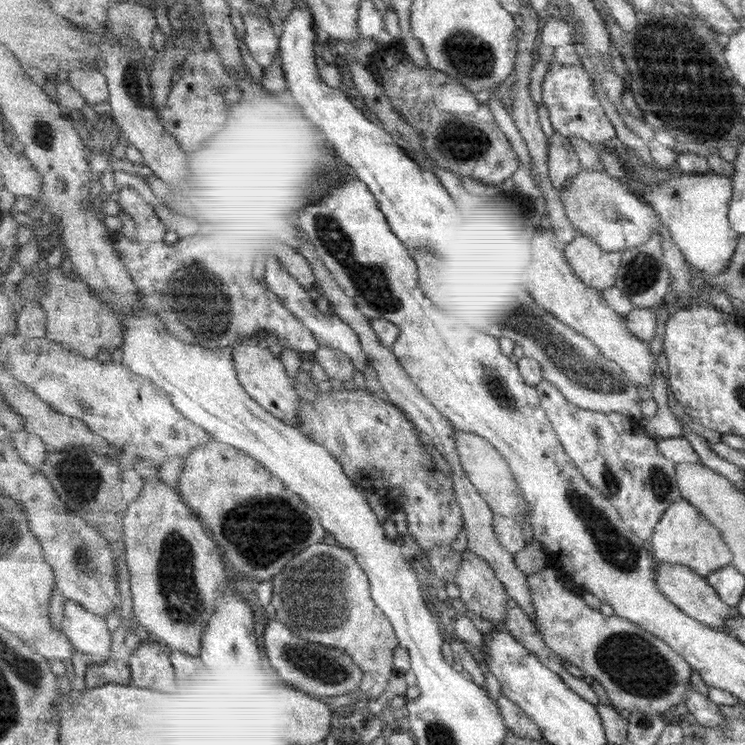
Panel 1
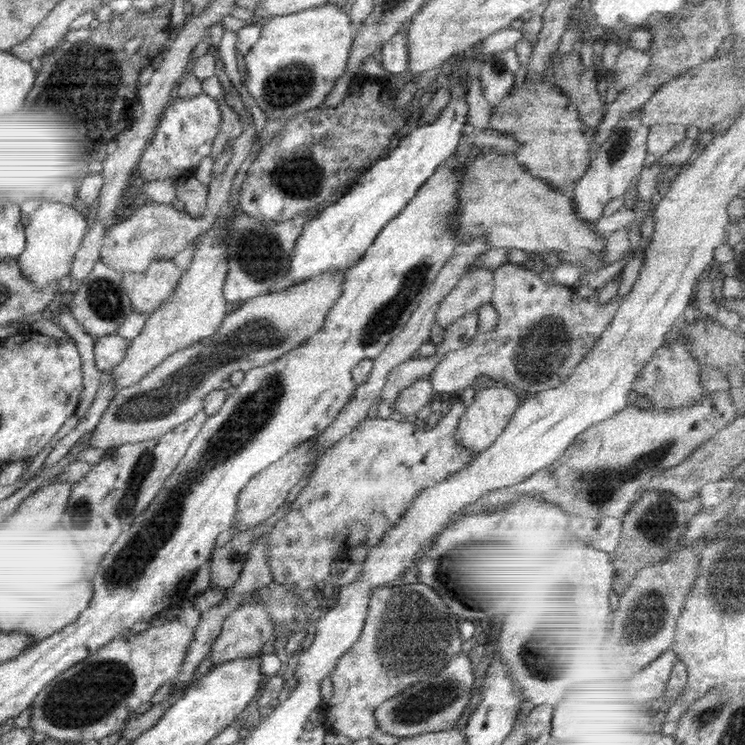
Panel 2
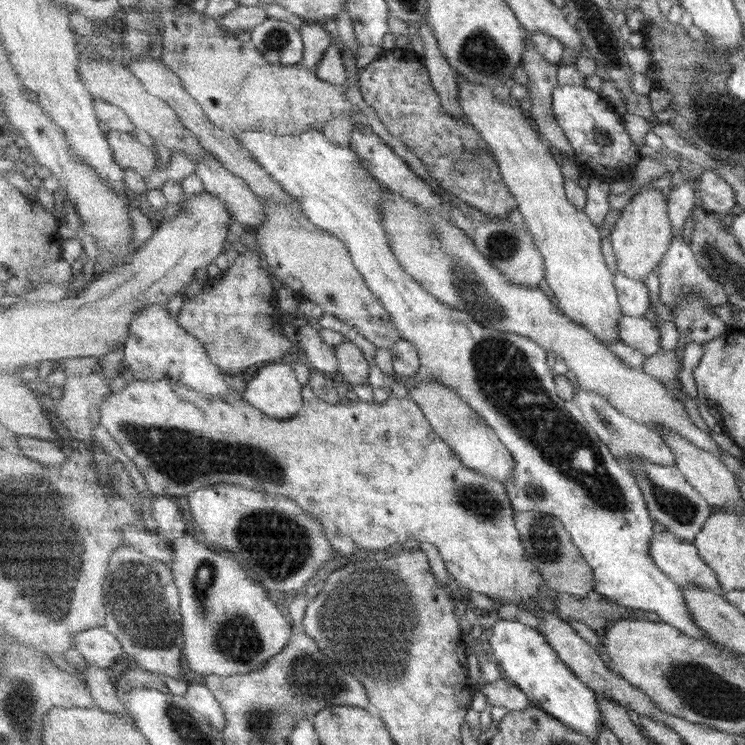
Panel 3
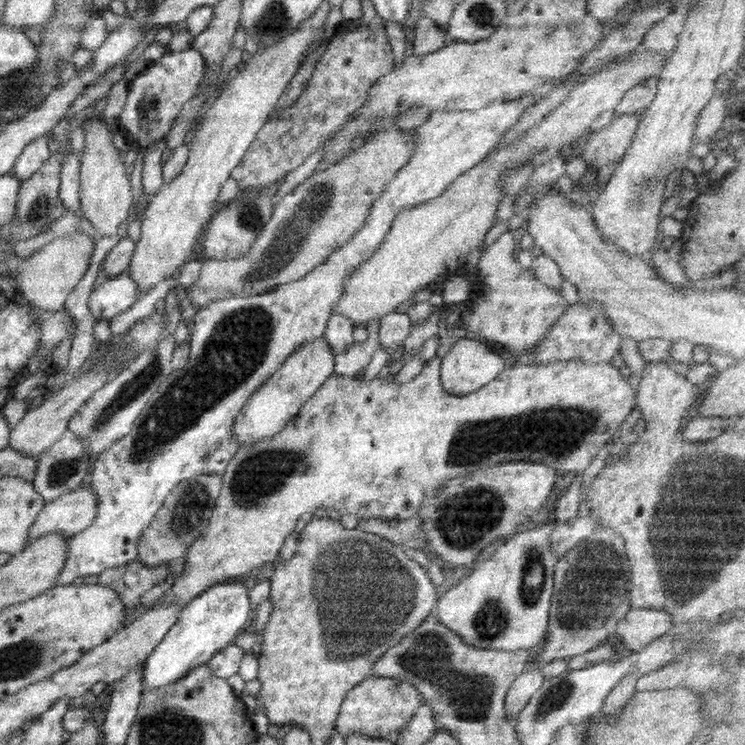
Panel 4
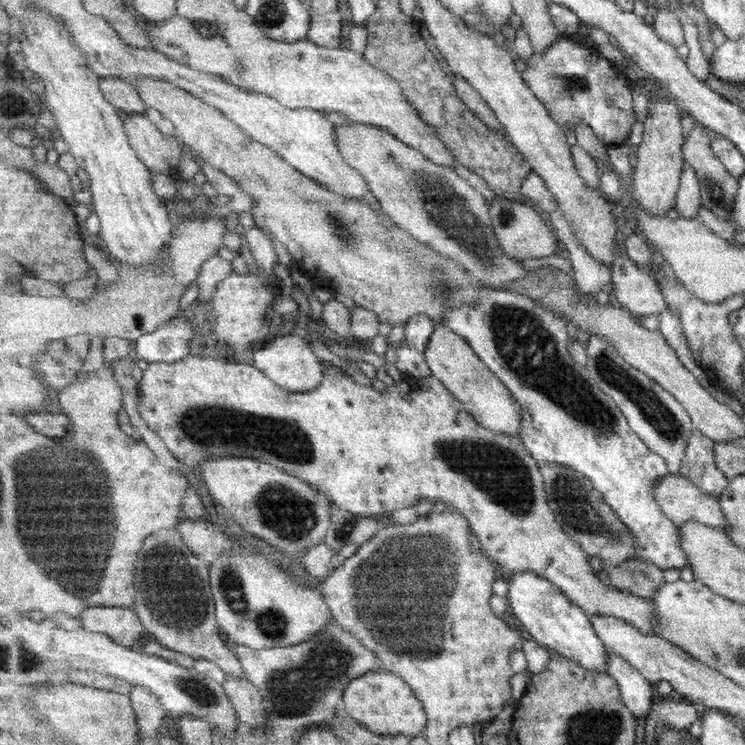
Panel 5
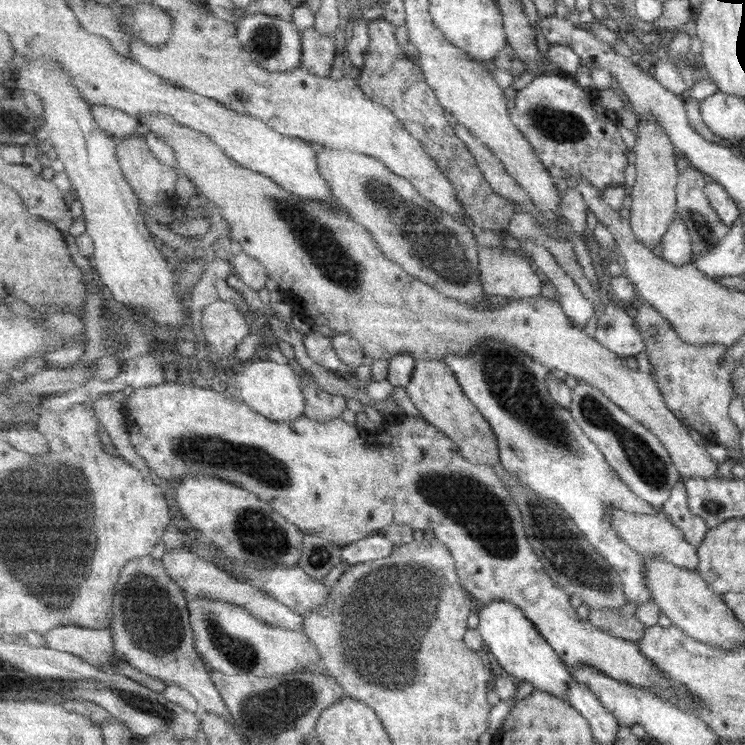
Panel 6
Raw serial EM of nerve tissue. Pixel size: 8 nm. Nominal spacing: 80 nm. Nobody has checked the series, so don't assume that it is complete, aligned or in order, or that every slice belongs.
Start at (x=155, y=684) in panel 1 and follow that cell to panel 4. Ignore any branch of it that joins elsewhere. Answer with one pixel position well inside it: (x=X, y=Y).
(x=531, y=679)

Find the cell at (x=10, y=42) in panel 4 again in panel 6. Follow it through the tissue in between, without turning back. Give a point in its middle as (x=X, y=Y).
(x=731, y=117)

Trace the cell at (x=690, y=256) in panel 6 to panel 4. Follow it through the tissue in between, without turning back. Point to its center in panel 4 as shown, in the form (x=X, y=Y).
(x=67, y=188)

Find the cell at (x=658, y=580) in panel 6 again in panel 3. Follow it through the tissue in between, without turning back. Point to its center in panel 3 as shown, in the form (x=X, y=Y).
(x=724, y=623)

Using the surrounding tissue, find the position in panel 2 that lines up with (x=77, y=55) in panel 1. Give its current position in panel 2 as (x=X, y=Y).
(x=679, y=105)

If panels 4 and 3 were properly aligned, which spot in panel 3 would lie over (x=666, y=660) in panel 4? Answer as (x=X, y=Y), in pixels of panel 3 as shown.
(x=68, y=678)

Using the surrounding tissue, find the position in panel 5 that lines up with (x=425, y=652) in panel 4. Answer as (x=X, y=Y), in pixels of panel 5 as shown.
(x=336, y=649)

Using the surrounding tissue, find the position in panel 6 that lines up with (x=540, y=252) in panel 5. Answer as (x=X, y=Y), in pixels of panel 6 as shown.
(x=528, y=289)

